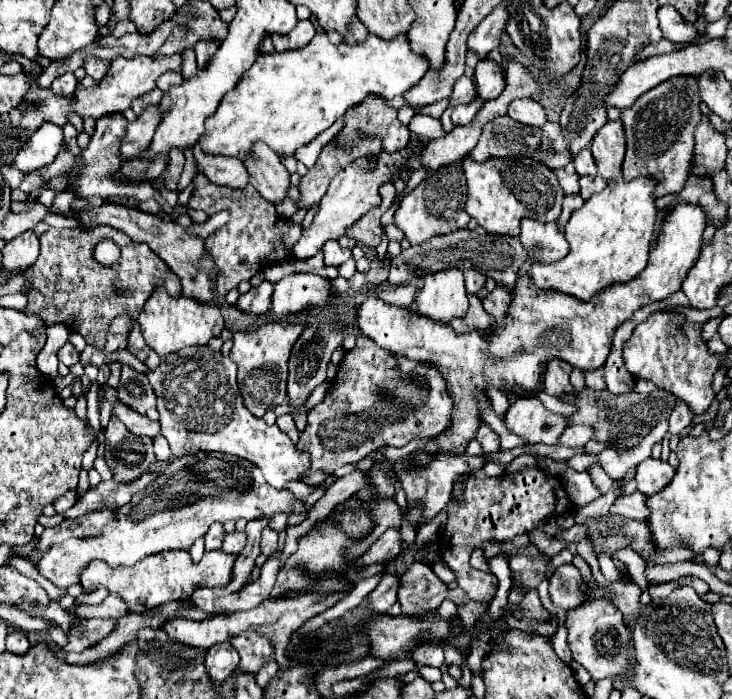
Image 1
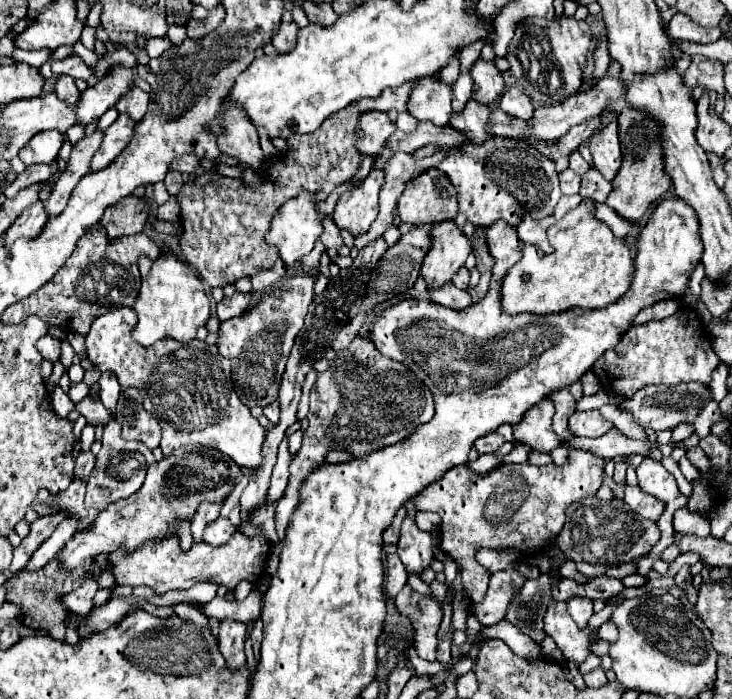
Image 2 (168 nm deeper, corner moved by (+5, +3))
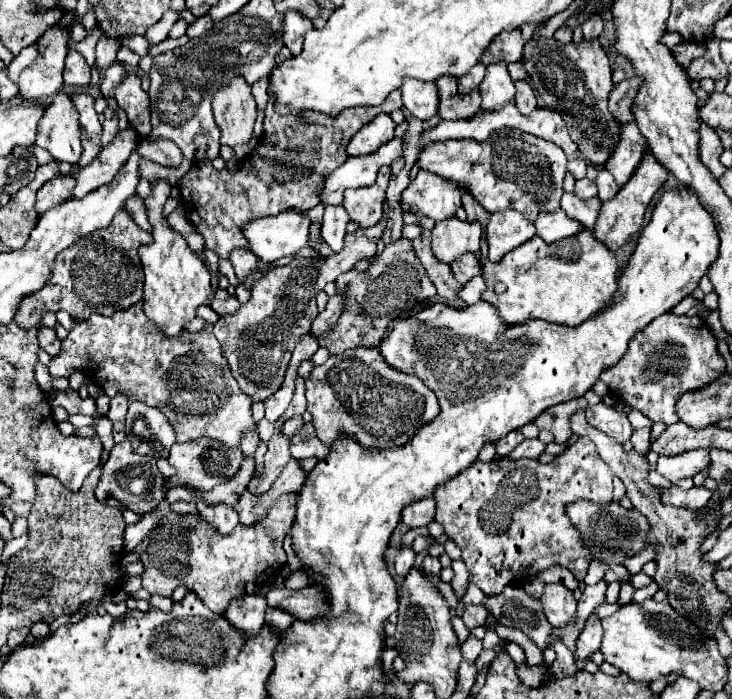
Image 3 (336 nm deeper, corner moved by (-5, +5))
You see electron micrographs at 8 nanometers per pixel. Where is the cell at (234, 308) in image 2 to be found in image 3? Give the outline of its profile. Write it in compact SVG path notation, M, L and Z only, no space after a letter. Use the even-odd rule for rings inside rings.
M218 288L214 298L210 300L210 308L218 314L218 316L226 316L230 312L236 312L240 308L240 302L236 300L236 296L230 296L226 290Z

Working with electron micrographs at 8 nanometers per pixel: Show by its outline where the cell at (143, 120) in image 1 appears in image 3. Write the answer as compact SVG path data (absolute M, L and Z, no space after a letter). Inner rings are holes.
M126 128L116 134L112 144L108 144L92 164L80 168L76 176L76 188L72 190L72 198L82 198L88 192L112 182L116 172L126 164L128 156L136 148L136 130Z

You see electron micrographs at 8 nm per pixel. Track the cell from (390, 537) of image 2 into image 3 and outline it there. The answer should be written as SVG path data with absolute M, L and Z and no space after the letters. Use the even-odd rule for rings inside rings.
M432 496L416 500L412 504L408 504L402 510L402 522L408 528L418 528L418 526L428 526L434 520L436 514L436 500Z

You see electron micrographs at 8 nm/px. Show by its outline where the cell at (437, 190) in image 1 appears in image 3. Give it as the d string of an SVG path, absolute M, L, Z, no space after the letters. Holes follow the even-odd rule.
M420 170L418 176L402 192L402 202L418 208L422 216L446 220L460 208L460 186L434 172Z

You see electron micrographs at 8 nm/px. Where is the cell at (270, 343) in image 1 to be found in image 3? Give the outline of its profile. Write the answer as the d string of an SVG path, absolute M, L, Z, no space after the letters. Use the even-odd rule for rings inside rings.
M384 204L384 218L380 224L346 234L344 248L332 256L298 258L286 266L268 270L252 288L252 298L234 314L220 316L214 324L214 336L220 342L222 354L228 360L232 376L240 390L254 402L262 402L272 396L284 382L284 372L290 362L290 354L296 342L310 332L312 320L318 316L316 294L324 290L328 282L334 282L344 270L352 270L360 260L376 254L376 242L382 236L388 204Z

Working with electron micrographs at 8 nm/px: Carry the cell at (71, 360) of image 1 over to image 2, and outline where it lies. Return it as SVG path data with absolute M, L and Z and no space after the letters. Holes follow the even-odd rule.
M46 334L44 338L38 340L40 354L44 356L44 360L50 360L50 362L56 362L60 358L60 346L62 346L62 342L50 334Z

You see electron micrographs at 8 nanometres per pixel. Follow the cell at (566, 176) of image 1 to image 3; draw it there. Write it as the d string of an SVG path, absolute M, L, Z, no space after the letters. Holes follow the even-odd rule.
M582 178L582 180L576 180L576 190L574 194L580 198L580 200L588 200L588 198L594 198L596 196L596 184Z

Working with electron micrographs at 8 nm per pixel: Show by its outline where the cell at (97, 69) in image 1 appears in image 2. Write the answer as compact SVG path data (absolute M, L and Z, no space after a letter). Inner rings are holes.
M72 54L72 56L64 58L64 60L56 60L56 62L52 64L52 72L54 72L56 76L68 74L68 76L72 76L72 78L82 78L82 80L88 80L88 78L92 76L92 70L84 64L84 60L82 60L78 54Z

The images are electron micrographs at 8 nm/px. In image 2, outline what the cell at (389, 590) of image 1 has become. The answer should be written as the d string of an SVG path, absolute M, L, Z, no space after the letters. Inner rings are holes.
M388 554L386 556L386 584L384 584L384 590L388 594L388 598L394 598L402 586L406 584L406 578L408 578L408 572L406 568L402 566L400 558L396 554Z

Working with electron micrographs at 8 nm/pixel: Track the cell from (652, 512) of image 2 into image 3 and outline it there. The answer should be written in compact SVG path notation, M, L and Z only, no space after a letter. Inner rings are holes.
M672 486L668 490L662 490L664 496L664 504L676 504L678 508L690 508L690 510L698 510L704 504L708 504L708 500L712 498L712 490L700 486L700 488L690 488L690 490L682 490L678 486Z

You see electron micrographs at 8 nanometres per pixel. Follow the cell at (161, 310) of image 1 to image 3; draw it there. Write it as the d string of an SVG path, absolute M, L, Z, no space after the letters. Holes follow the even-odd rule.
M154 182L152 194L144 200L148 222L152 224L152 244L144 244L138 248L138 256L144 270L144 312L146 316L156 322L164 334L176 336L184 330L184 324L196 316L196 308L208 304L212 286L210 286L210 272L202 258L194 254L186 240L170 228L166 222L162 208L170 196L172 186L168 182Z

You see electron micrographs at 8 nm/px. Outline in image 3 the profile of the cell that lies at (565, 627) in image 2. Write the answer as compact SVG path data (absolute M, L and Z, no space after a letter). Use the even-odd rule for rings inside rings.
M546 584L546 590L540 598L544 614L552 626L564 626L576 616L576 598L574 594L560 584Z

